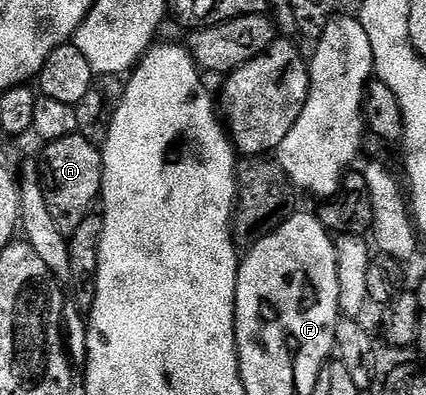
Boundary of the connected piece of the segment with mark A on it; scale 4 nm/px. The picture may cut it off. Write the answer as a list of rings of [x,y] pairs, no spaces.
[[[77,132],[64,139],[56,139],[45,146],[40,160],[40,176],[44,199],[48,203],[48,212],[52,219],[56,219],[56,227],[69,239],[84,223],[84,219],[91,216],[93,207],[99,200],[102,191],[102,151],[99,146],[84,139]]]

